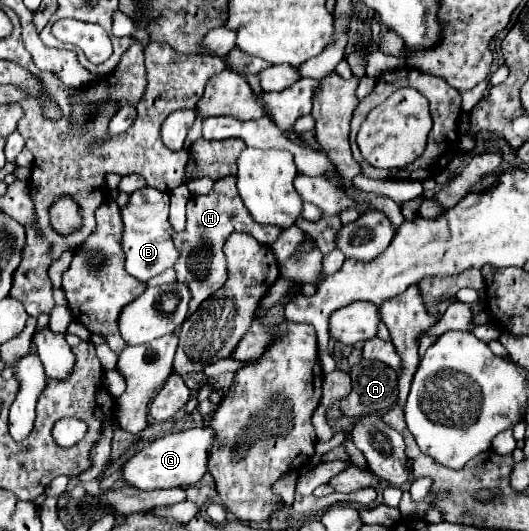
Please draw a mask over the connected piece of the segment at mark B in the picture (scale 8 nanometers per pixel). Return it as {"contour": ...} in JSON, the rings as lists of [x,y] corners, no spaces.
{"contour":[[[145,187],[133,193],[129,205],[121,209],[123,225],[125,225],[125,233],[123,233],[125,269],[129,275],[133,275],[143,283],[159,275],[163,269],[173,267],[179,255],[171,241],[173,229],[167,221],[167,213],[169,213],[169,193],[161,193],[159,189],[151,189],[151,187]]]}

